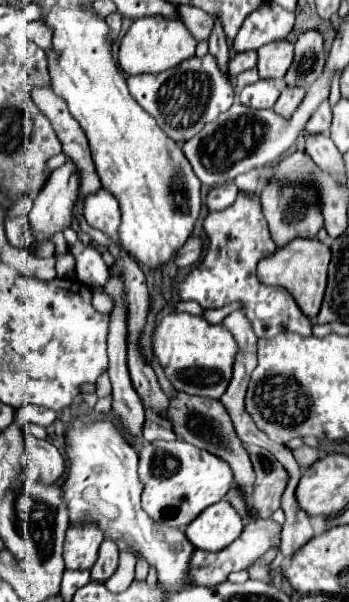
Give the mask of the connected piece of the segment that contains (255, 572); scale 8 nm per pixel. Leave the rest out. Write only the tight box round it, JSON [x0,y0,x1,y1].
[248,549,276,583]

